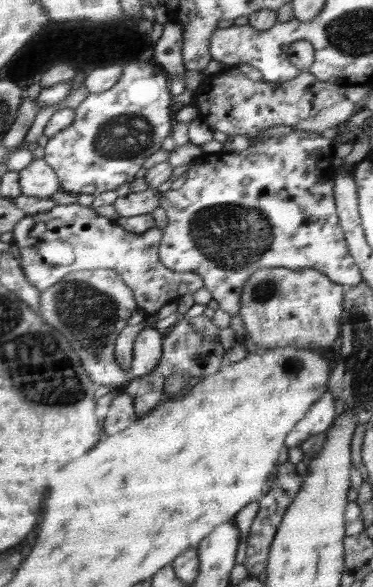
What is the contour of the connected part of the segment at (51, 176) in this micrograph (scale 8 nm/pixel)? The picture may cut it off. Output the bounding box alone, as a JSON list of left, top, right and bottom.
[20,158,61,198]

